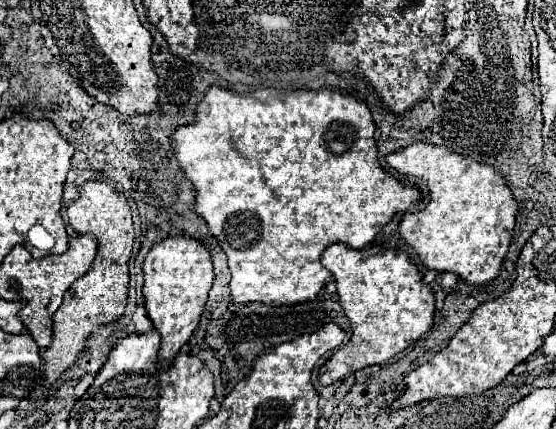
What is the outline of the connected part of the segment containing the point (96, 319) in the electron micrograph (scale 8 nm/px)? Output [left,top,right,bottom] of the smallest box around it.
[42,182,134,386]

